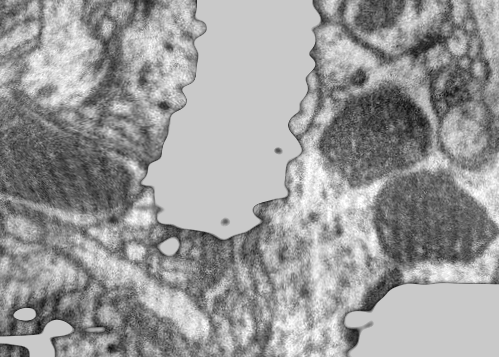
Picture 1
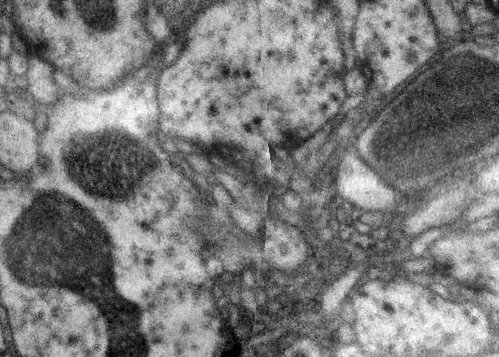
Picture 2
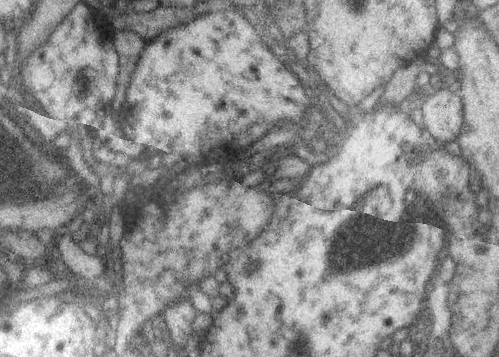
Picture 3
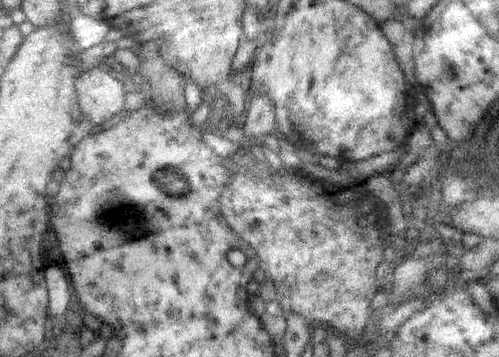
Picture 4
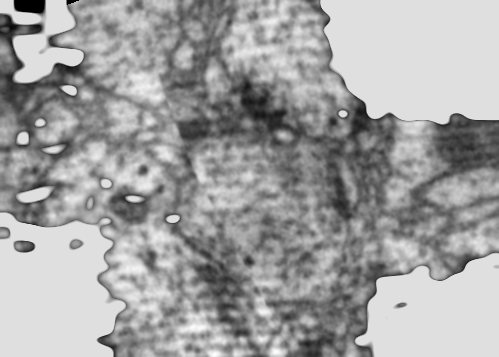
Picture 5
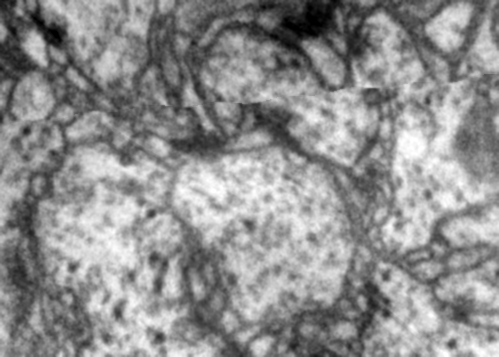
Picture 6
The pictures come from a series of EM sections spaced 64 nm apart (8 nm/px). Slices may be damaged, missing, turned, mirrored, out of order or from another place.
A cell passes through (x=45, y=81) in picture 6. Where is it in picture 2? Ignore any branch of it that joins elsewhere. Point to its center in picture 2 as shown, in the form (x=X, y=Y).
(x=16, y=139)

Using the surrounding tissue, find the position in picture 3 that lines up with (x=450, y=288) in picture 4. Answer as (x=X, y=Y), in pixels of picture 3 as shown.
(x=53, y=280)

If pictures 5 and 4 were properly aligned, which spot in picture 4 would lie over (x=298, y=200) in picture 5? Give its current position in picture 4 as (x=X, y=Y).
(x=336, y=219)

